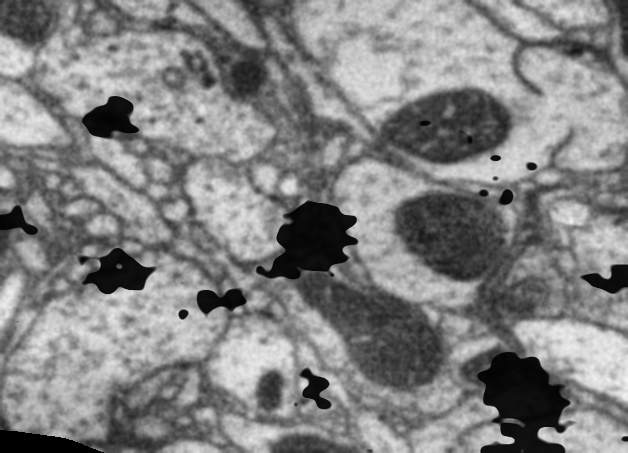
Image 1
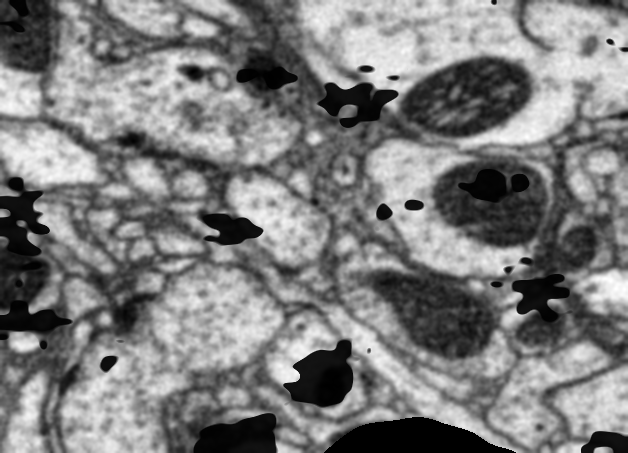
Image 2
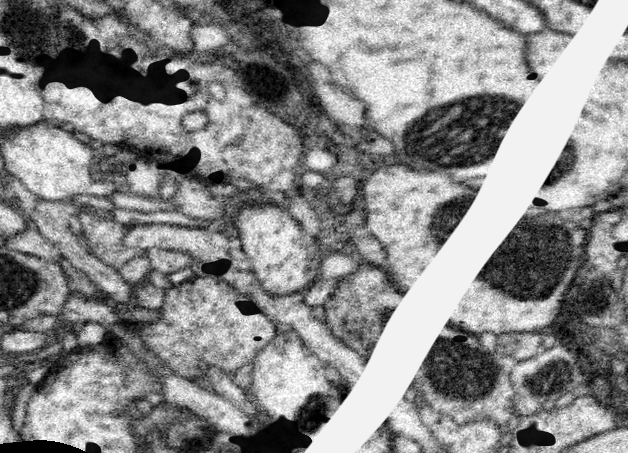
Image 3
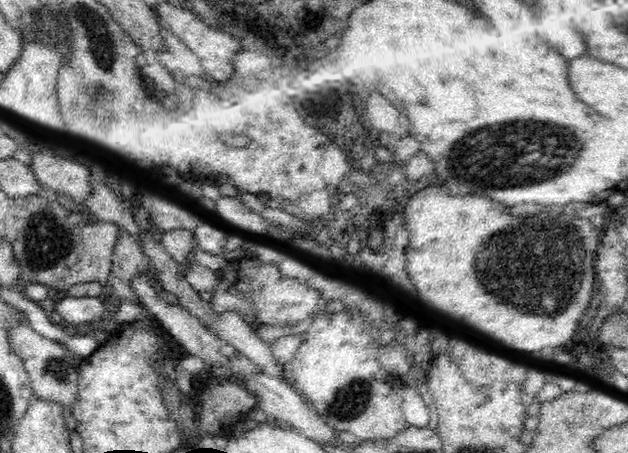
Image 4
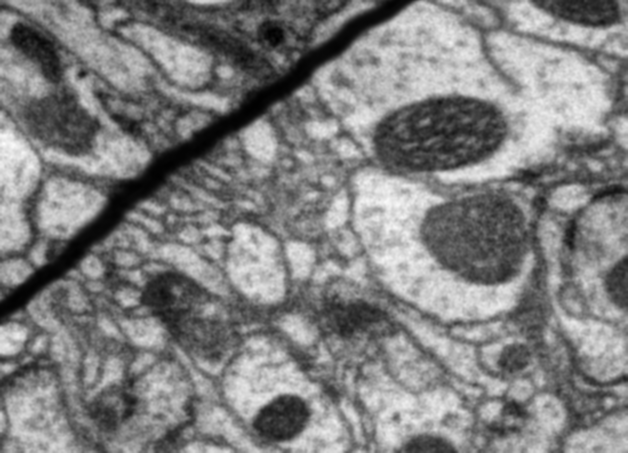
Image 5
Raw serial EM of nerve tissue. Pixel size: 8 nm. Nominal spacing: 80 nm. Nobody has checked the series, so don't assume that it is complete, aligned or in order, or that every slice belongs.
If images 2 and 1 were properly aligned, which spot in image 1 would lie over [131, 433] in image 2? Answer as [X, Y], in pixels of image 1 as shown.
[65, 409]

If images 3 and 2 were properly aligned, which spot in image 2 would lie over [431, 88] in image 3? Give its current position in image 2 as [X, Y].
[425, 58]

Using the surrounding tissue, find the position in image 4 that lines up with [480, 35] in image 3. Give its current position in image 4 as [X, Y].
[528, 56]

